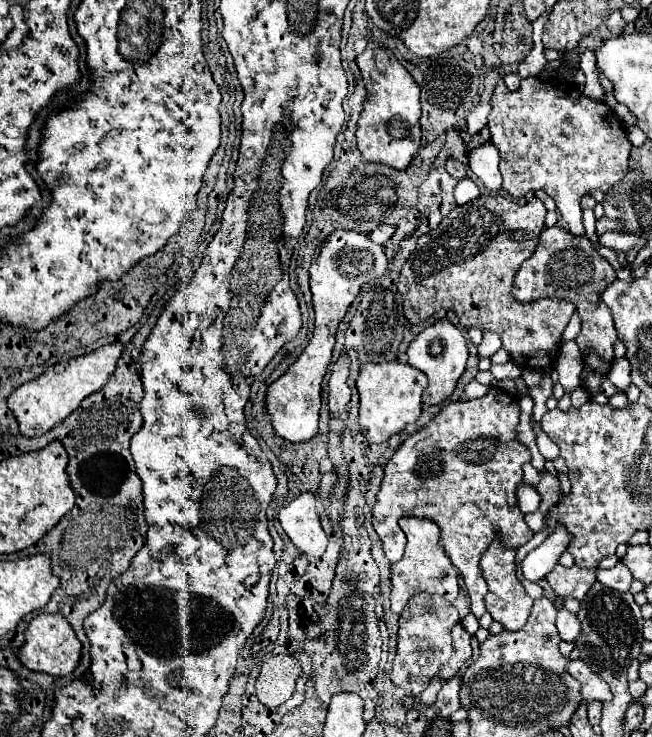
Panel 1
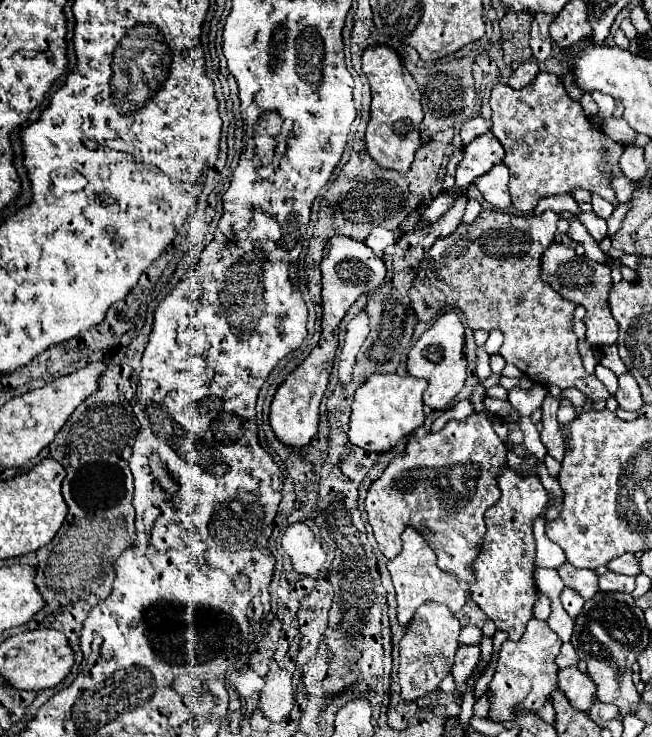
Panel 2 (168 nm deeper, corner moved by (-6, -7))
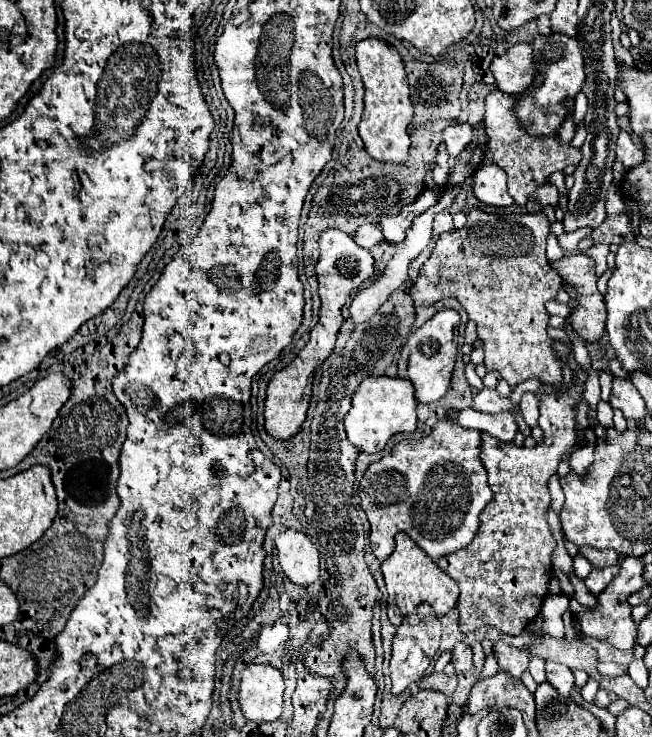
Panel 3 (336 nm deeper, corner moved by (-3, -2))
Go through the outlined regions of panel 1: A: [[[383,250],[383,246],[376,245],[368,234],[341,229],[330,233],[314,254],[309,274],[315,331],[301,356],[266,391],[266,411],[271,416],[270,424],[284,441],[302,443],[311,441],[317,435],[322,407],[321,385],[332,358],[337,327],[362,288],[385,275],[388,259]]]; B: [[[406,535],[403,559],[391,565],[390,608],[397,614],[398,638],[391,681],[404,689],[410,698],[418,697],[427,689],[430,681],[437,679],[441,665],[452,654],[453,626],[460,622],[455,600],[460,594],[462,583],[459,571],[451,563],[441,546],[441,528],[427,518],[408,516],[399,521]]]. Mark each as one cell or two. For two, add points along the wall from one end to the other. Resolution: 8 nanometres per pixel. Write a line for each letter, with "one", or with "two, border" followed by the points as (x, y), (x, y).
A: one
B: two, border (453, 604), (440, 595), (421, 591), (415, 593), (397, 615)

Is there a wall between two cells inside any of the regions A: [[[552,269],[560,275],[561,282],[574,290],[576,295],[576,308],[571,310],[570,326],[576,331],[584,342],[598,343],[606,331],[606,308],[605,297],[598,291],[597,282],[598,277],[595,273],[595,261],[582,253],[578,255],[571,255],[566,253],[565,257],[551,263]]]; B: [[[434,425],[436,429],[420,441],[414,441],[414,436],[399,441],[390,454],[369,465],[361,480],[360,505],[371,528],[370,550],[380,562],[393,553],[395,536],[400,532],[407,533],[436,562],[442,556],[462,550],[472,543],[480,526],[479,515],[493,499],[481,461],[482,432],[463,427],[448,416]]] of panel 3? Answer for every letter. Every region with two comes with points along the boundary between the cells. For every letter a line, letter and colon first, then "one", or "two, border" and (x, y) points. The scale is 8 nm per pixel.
A: one
B: one

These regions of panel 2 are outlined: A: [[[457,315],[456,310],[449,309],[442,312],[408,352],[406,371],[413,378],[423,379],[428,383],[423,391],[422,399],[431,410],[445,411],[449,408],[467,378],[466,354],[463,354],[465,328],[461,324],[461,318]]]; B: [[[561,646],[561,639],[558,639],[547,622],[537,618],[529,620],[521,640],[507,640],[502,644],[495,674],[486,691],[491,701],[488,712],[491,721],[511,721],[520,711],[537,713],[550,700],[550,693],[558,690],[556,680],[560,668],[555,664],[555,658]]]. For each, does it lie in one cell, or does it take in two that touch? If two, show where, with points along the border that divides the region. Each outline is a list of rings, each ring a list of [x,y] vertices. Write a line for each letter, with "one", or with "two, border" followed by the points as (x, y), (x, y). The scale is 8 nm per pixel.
A: one
B: one

